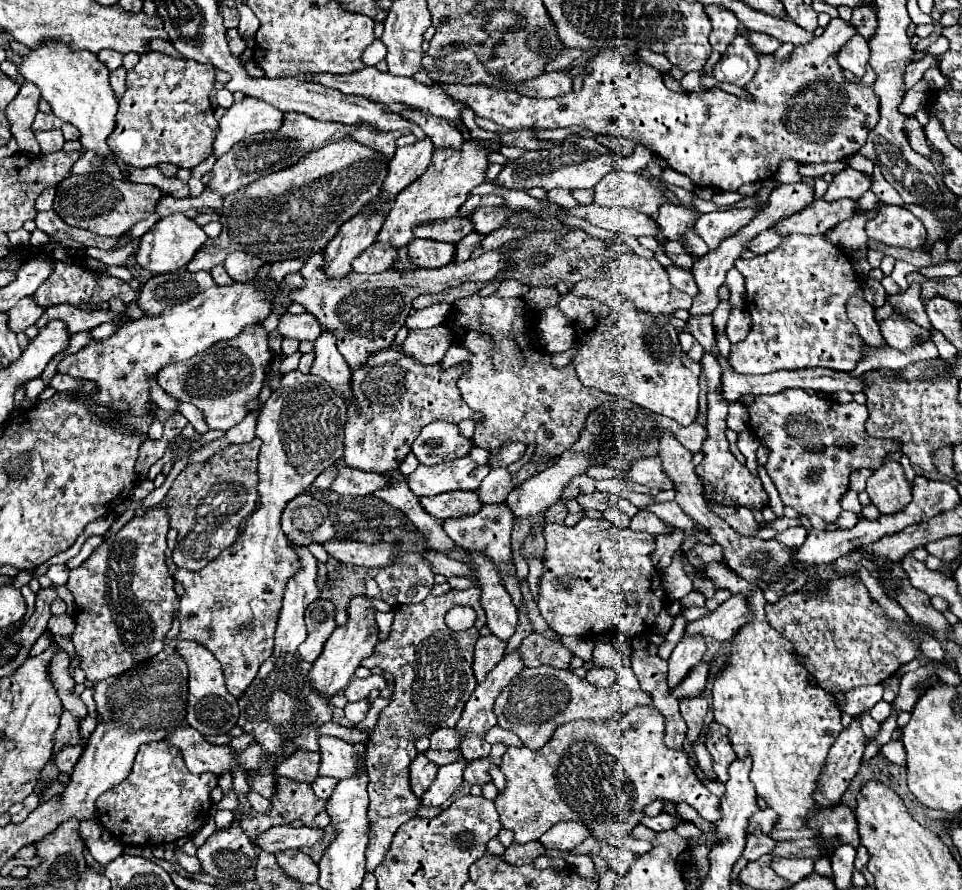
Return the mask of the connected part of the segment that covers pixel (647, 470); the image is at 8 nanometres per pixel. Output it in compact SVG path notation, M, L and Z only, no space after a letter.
M642 457L638 461L634 461L626 471L624 471L624 479L644 485L648 489L670 489L672 483L670 479L664 475L662 467L660 467L660 459L656 457Z

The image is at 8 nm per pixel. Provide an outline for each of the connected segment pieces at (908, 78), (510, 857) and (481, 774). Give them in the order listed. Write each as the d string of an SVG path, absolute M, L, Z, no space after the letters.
M926 55L922 61L910 63L910 65L904 69L904 75L902 75L902 79L904 79L902 93L906 93L910 87L914 87L914 85L922 79L924 71L926 71L930 65L936 65L936 63L938 63L938 57L932 57L932 55Z
M540 841L526 843L526 845L512 843L510 847L506 847L504 859L512 865L528 865L528 863L534 863L534 859L544 855L544 853L546 853L546 847Z
M496 745L494 747L494 751L492 751L492 755L488 755L488 757L484 757L484 759L474 759L474 761L470 761L468 763L468 767L466 767L466 771L464 771L464 779L468 781L468 783L472 783L472 785L486 785L486 783L490 783L492 781L492 777L490 777L490 767L500 767L500 761L502 761L502 755L506 753L506 749L504 749L504 745Z

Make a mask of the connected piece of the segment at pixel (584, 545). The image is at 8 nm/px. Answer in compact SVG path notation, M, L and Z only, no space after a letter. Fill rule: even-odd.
M580 519L574 527L564 527L560 523L546 525L546 555L544 573L540 577L540 599L538 609L552 631L558 635L600 635L604 631L620 631L626 637L642 635L650 631L656 615L666 605L666 593L658 569L654 567L650 555L654 551L656 539L646 531L616 529L606 519ZM626 595L636 595L636 605L626 601Z

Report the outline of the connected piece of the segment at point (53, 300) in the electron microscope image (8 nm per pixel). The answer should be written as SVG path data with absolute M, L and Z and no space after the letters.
M56 261L56 271L32 295L32 299L36 299L36 303L40 303L42 307L52 307L52 305L60 305L60 303L70 303L76 307L88 307L88 305L98 305L102 301L110 301L112 297L120 297L124 303L130 303L132 299L138 297L138 293L122 279L110 277L106 273L90 271L82 263L66 265L62 261Z

